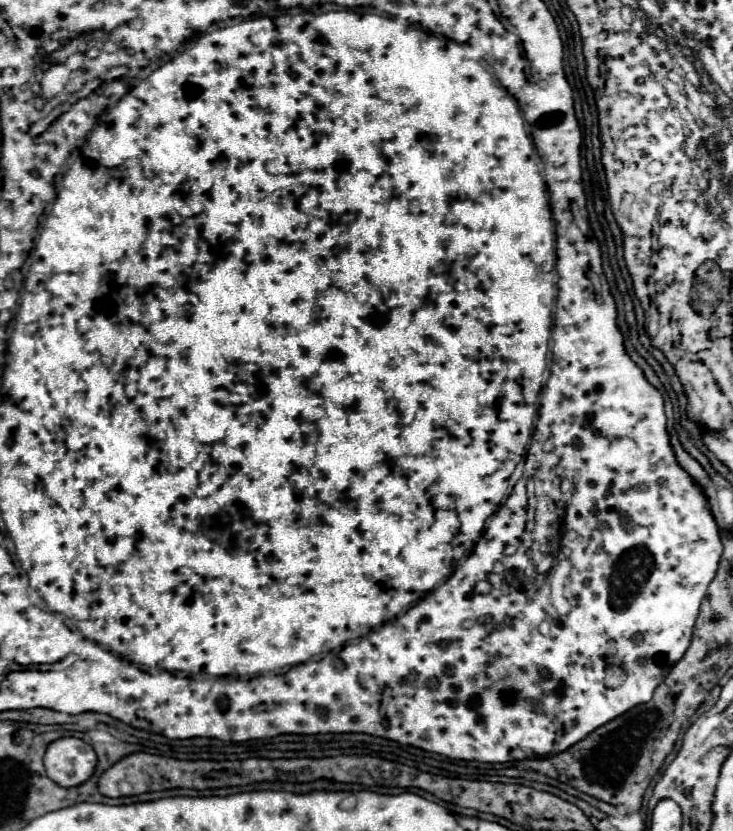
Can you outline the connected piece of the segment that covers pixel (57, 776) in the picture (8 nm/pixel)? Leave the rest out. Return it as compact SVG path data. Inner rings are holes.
M61 737L49 743L43 763L49 779L61 787L75 787L93 775L97 755L83 739Z

